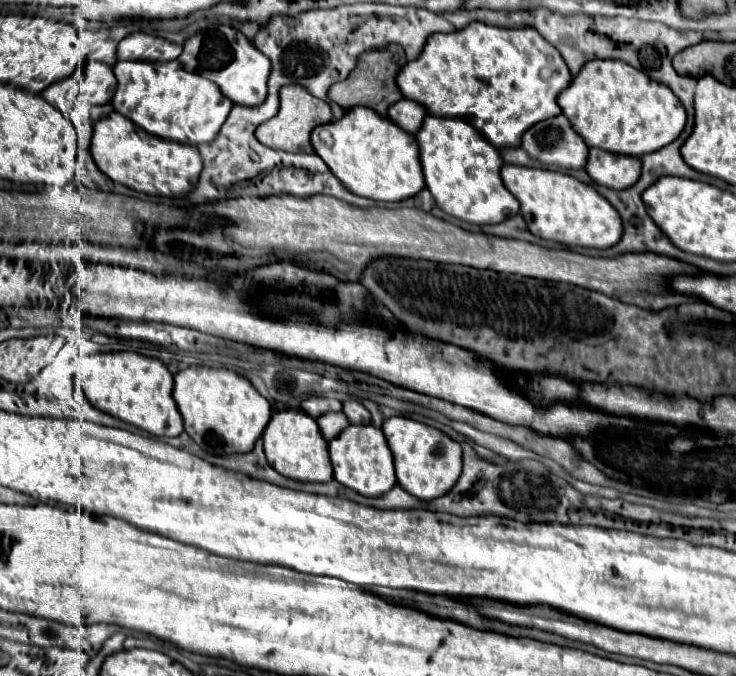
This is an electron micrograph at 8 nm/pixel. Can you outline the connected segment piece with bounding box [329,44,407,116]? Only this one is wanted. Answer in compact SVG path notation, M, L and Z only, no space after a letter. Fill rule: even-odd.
M389 44L381 50L369 50L363 52L359 56L359 62L355 66L355 70L347 76L347 80L337 82L331 86L329 90L329 98L333 102L337 102L341 108L353 108L353 106L367 106L377 110L381 116L387 114L389 106L393 106L395 102L399 102L403 98L401 90L397 88L397 72L399 68L403 68L403 64L407 64L405 52L399 44Z

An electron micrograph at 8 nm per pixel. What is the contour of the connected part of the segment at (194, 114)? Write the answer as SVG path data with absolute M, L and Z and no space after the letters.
M179 60L169 62L117 62L113 72L119 80L117 92L111 100L113 108L131 118L139 128L153 136L183 142L183 144L205 144L215 140L223 122L233 108L233 102L221 94L221 90L207 78L187 72Z

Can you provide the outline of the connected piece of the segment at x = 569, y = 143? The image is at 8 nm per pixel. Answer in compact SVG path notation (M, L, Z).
M565 114L547 118L543 122L537 122L535 126L531 126L525 134L523 134L523 142L521 148L537 162L545 164L545 166L559 166L565 170L577 170L579 164L585 166L587 162L587 154L589 154L589 146L585 144L585 140L573 130L571 122L567 120Z

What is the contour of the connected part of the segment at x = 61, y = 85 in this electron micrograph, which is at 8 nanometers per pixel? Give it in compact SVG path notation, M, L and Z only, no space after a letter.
M69 76L69 78L65 78L65 80L59 80L59 82L51 84L51 86L47 86L47 88L41 92L41 96L47 98L47 102L49 102L51 106L55 106L55 108L61 110L63 114L67 114L67 112L71 110L73 102L75 102L75 90L77 90L75 78Z

